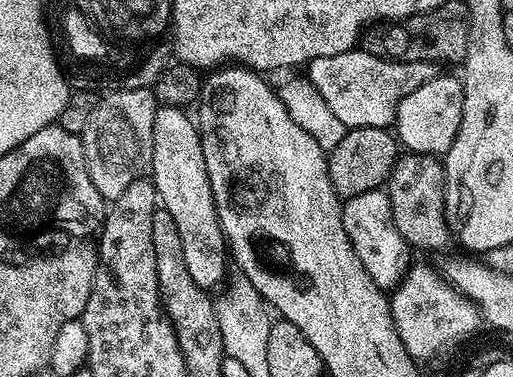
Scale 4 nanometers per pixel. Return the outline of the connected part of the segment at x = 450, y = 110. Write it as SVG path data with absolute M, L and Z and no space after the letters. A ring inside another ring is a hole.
M437 74L401 98L395 114L395 134L400 145L414 155L443 156L457 138L463 113L463 82L458 75Z

